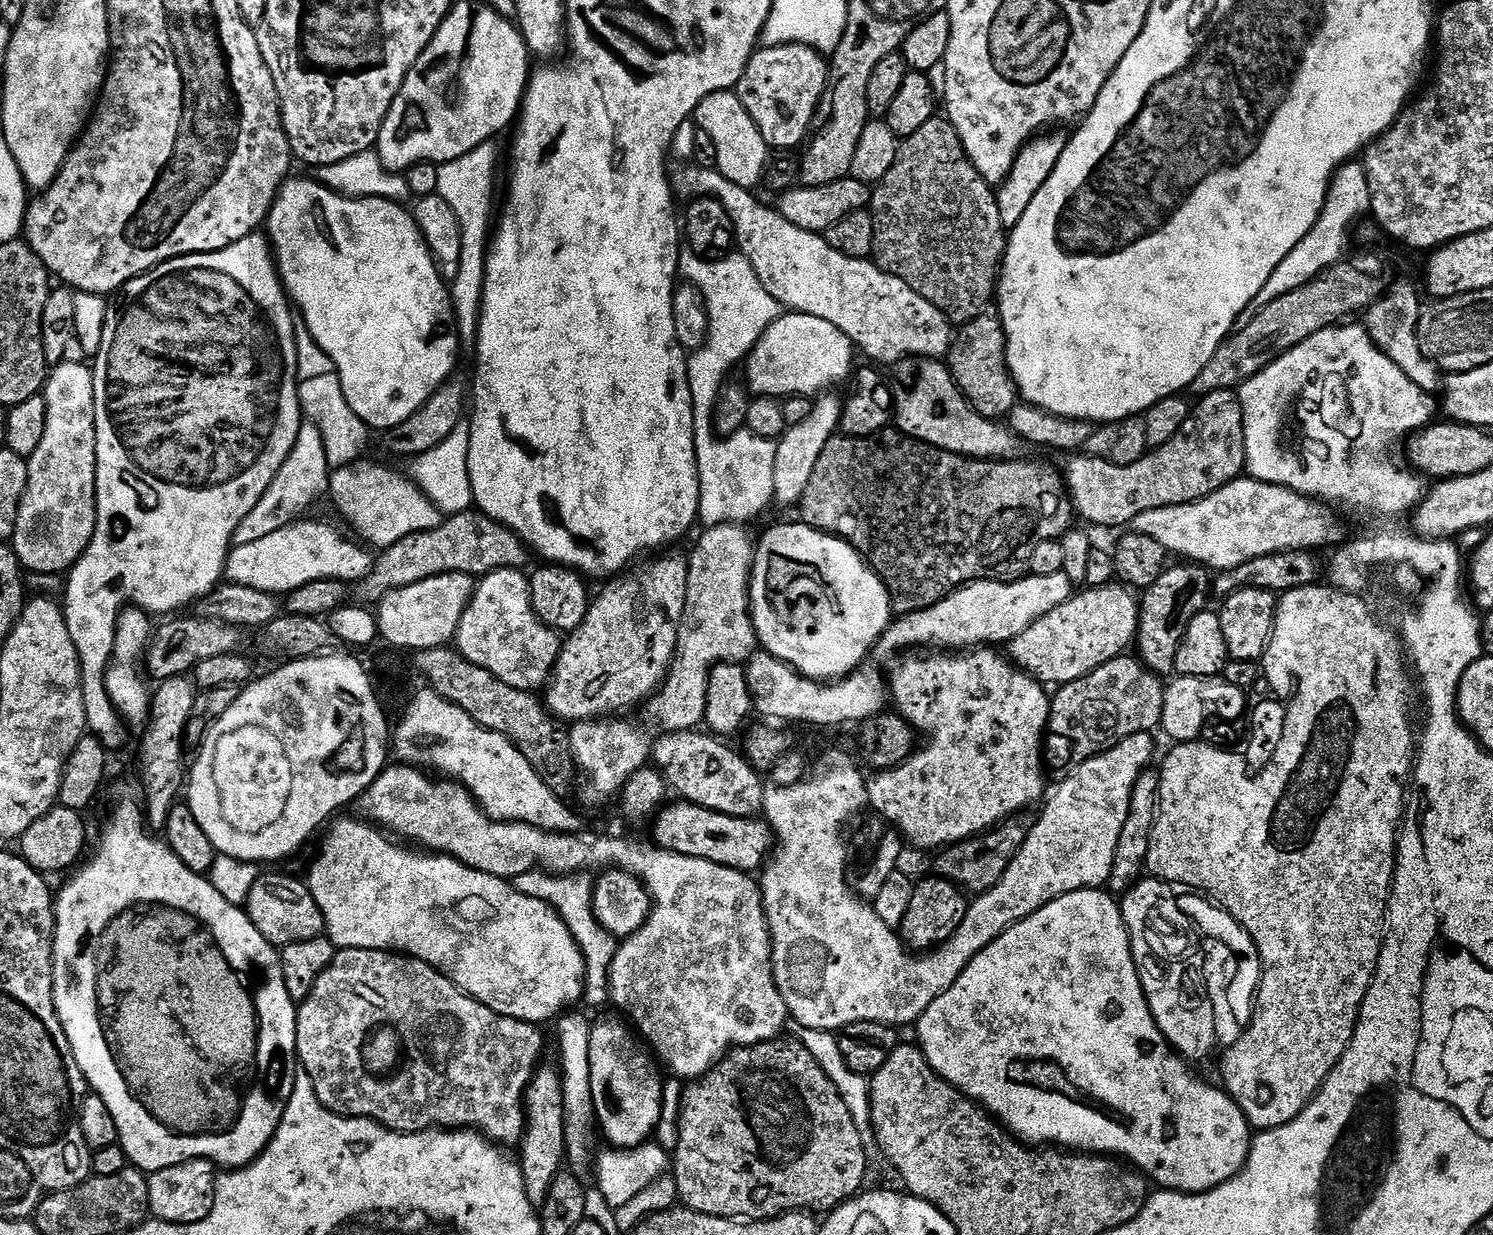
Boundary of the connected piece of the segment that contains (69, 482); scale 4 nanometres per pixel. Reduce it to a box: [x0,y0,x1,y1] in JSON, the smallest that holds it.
[10,360,96,574]

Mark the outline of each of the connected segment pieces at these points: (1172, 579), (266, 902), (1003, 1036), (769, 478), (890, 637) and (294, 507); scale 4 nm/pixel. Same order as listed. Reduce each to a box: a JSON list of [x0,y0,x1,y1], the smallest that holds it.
[[1134,562,1214,678],[246,875,325,949],[918,888,1253,1194],[696,431,777,529],[874,572,1074,656],[232,420,331,546]]

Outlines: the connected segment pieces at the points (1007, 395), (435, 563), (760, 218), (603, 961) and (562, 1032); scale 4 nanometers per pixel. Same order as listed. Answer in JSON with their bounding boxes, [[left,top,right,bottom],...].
[[946,310,1018,422],[354,510,528,606],[678,167,937,366],[514,870,618,1008],[555,1010,596,1170]]

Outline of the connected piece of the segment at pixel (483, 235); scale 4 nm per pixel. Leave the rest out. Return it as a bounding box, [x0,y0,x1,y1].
[436,142,500,342]

